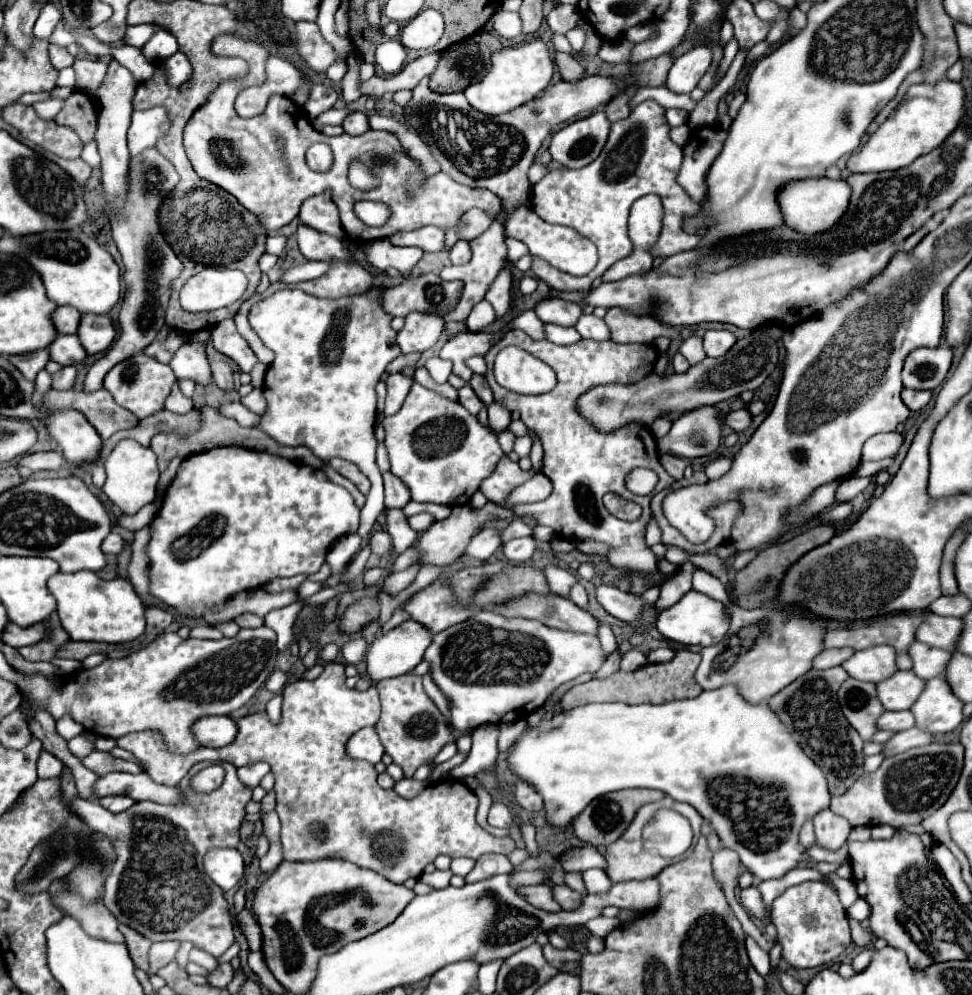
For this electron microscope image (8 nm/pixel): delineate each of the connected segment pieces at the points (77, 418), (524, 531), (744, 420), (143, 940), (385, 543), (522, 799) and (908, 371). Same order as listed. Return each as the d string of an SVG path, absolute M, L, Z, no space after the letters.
M78 411L50 413L46 417L48 433L58 441L62 455L68 463L82 467L98 461L102 439L88 419Z
M512 521L512 523L504 529L504 543L508 543L510 539L516 539L516 535L522 535L522 537L532 535L532 529L530 529L528 525L520 523L520 521Z
M738 409L738 411L730 411L726 417L726 425L732 427L736 433L742 433L750 427L752 423L752 415L746 409Z
M120 925L120 931L122 931L124 939L126 939L126 945L128 945L128 951L130 951L130 957L132 957L132 961L134 961L134 965L136 965L138 969L148 971L148 967L150 967L150 965L148 965L148 951L150 951L152 941L150 941L148 937L140 935L138 931L134 931L134 929L128 927L128 925Z
M380 529L380 531L374 531L370 535L370 549L374 555L384 555L392 549L392 537L388 531Z
M522 781L516 783L514 795L516 795L516 803L518 803L522 809L526 809L526 811L530 811L530 813L536 813L536 811L542 809L542 797L538 797L538 793L534 793L534 789L532 789L530 785L526 785L526 783L522 783Z
M946 345L914 349L904 363L902 381L908 389L936 389L952 365L952 349Z

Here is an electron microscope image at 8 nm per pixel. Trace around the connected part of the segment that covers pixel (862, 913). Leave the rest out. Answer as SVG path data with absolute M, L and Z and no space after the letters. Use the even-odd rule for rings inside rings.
M858 897L856 901L854 901L854 905L850 907L850 917L854 917L856 921L864 921L864 919L868 919L870 917L870 905L868 905L868 901L864 901L862 897Z

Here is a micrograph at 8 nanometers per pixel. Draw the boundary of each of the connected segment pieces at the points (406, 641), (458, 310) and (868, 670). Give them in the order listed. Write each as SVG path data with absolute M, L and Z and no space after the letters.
M412 619L404 621L402 625L398 625L396 629L388 631L388 633L376 637L374 643L366 651L366 673L368 673L368 677L376 683L380 679L410 673L422 661L422 655L424 655L426 647L430 645L430 641L432 641L432 635L426 633L426 629L422 629L422 625L418 625Z
M498 217L498 221L492 223L480 237L476 237L476 239L470 241L472 259L470 259L466 265L462 265L462 267L450 265L450 267L442 269L440 277L443 280L461 280L464 283L462 299L458 301L458 305L456 305L452 311L448 311L448 313L444 315L444 323L450 323L450 321L466 321L466 317L468 317L470 311L472 311L472 307L484 299L484 293L488 291L490 283L492 283L494 277L498 275L498 271L506 265L506 245L504 245L504 229L502 229L502 223L504 223L504 219Z
M876 645L856 651L850 659L842 663L846 673L858 681L880 683L882 679L896 673L894 649L890 645Z

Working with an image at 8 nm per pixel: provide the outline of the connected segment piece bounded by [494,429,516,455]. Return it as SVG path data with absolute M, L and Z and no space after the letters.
M506 429L506 431L494 431L494 435L498 437L498 443L502 445L502 451L508 455L510 451L512 451L512 445L514 445L514 433L510 431L510 429Z

